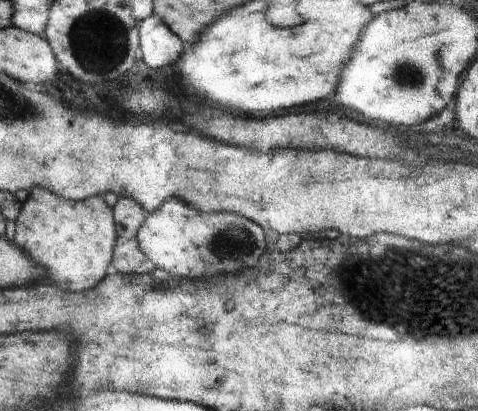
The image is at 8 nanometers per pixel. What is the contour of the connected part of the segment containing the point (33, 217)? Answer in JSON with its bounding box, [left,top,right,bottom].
[16,188,118,292]

